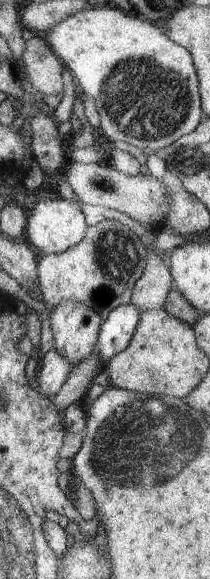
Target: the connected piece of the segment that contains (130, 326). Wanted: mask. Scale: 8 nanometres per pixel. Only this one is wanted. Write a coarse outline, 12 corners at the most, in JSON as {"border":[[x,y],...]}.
{"border":[[132,304],[109,312],[96,353],[110,360],[130,344],[141,314]]}

